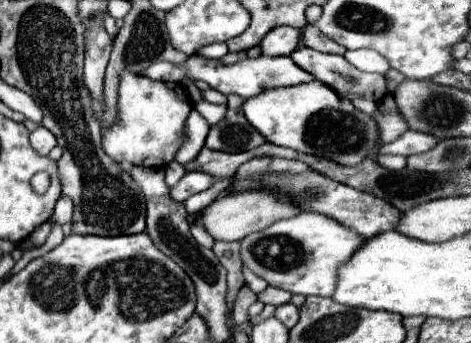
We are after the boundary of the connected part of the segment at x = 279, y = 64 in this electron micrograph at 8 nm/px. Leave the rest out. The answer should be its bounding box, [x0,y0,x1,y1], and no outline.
[139,56,315,98]

